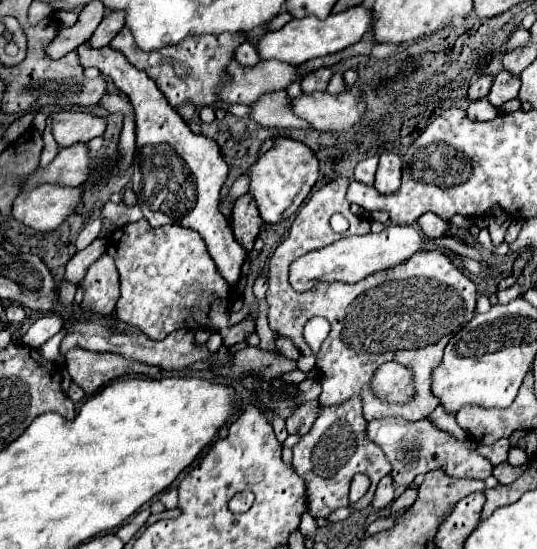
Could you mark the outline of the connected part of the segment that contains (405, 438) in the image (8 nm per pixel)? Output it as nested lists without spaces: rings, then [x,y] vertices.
[[[382,418],[370,420],[366,426],[368,438],[378,444],[388,460],[392,462],[392,478],[400,486],[410,486],[418,474],[426,474],[430,470],[442,468],[446,474],[456,478],[472,478],[472,480],[486,480],[492,474],[492,464],[482,458],[476,450],[464,446],[462,440],[452,438],[450,434],[438,430],[426,418],[418,422],[404,422],[402,418]]]

